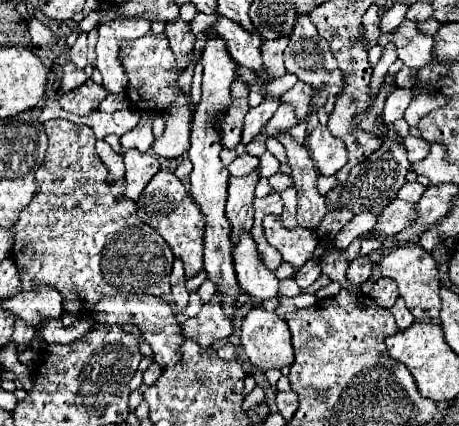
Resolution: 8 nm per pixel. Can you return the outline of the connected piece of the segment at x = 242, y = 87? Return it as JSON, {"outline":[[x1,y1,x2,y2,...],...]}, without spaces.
{"outline":[[236,78,232,82,232,104,228,112,220,118,220,130,222,130,222,146,224,148,236,148,242,138,242,124,244,116,250,110,248,106,248,86,242,78]]}

